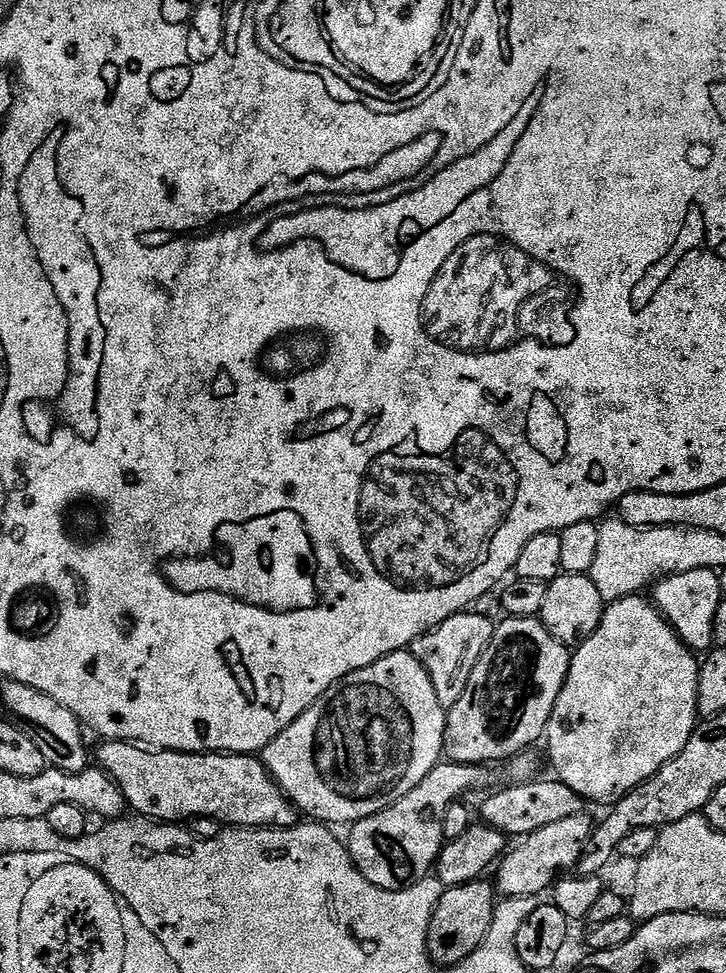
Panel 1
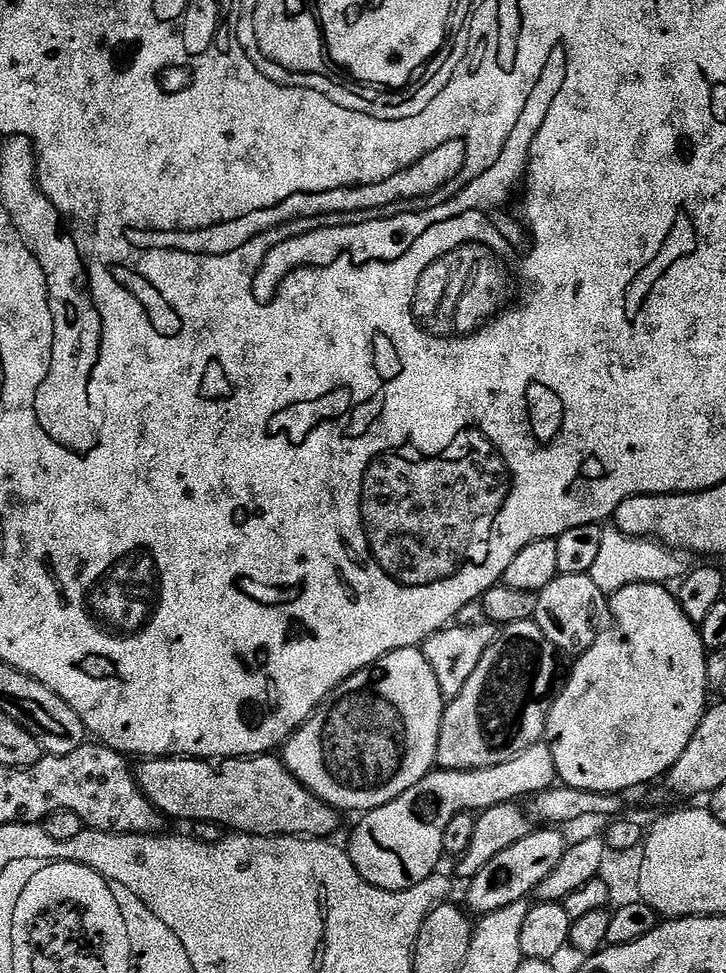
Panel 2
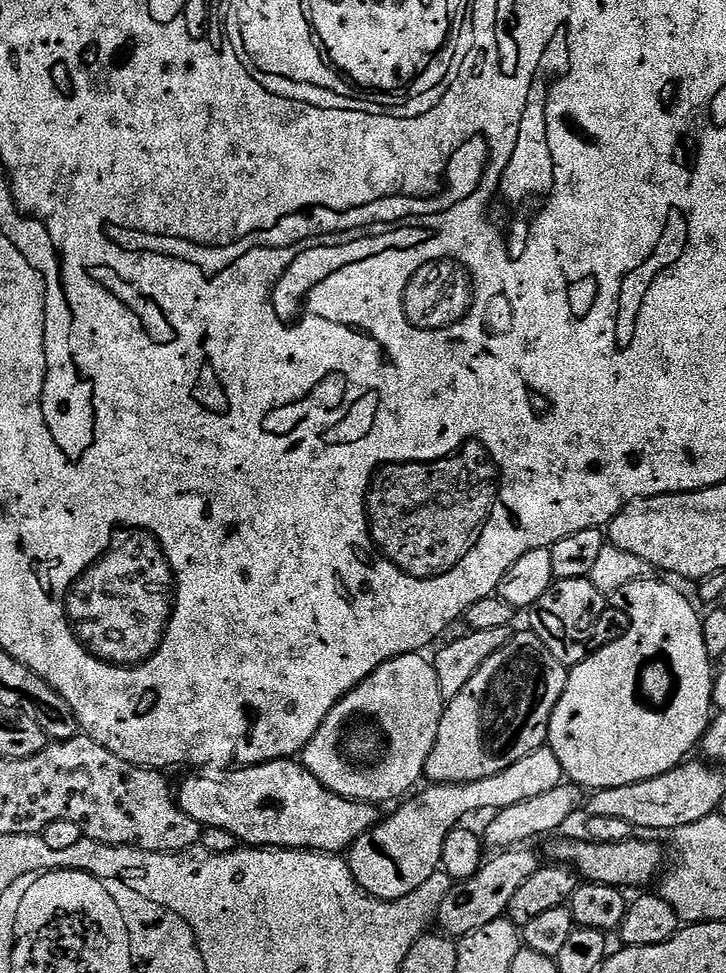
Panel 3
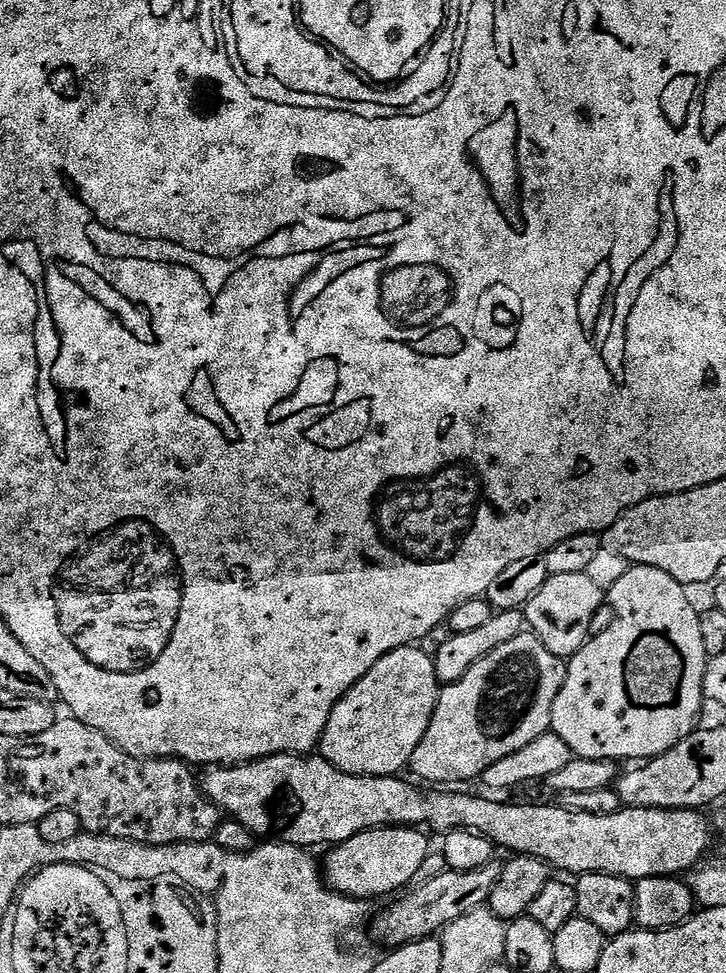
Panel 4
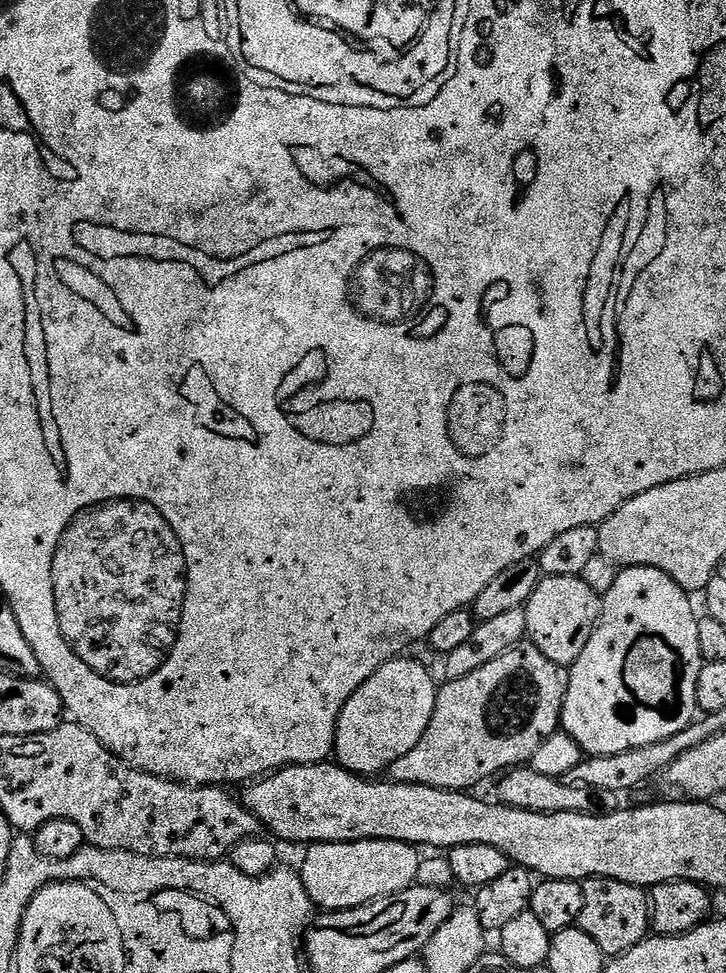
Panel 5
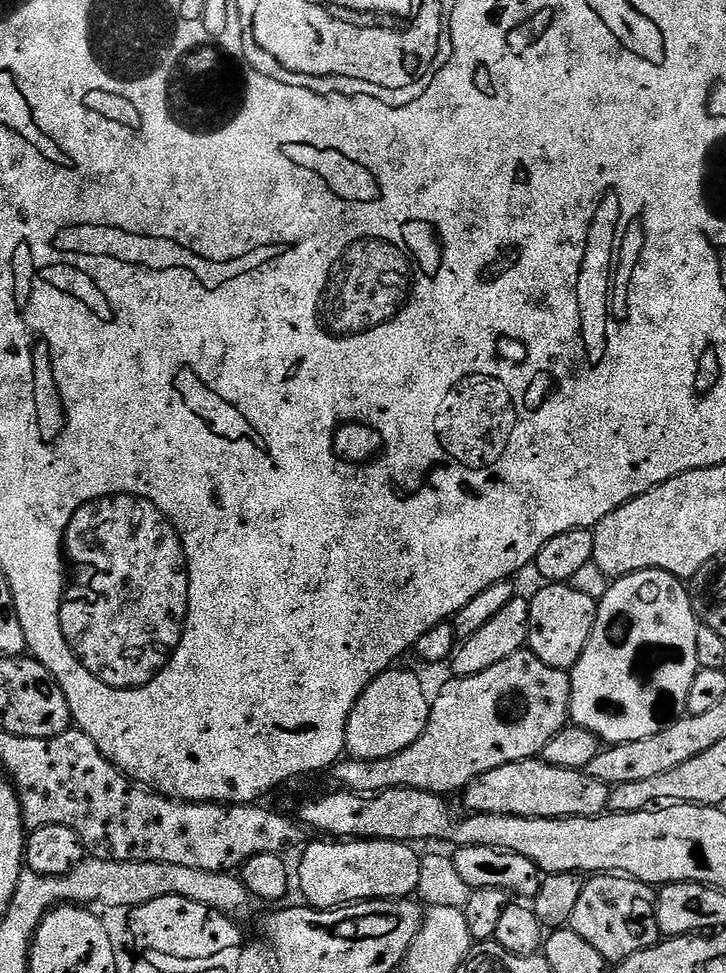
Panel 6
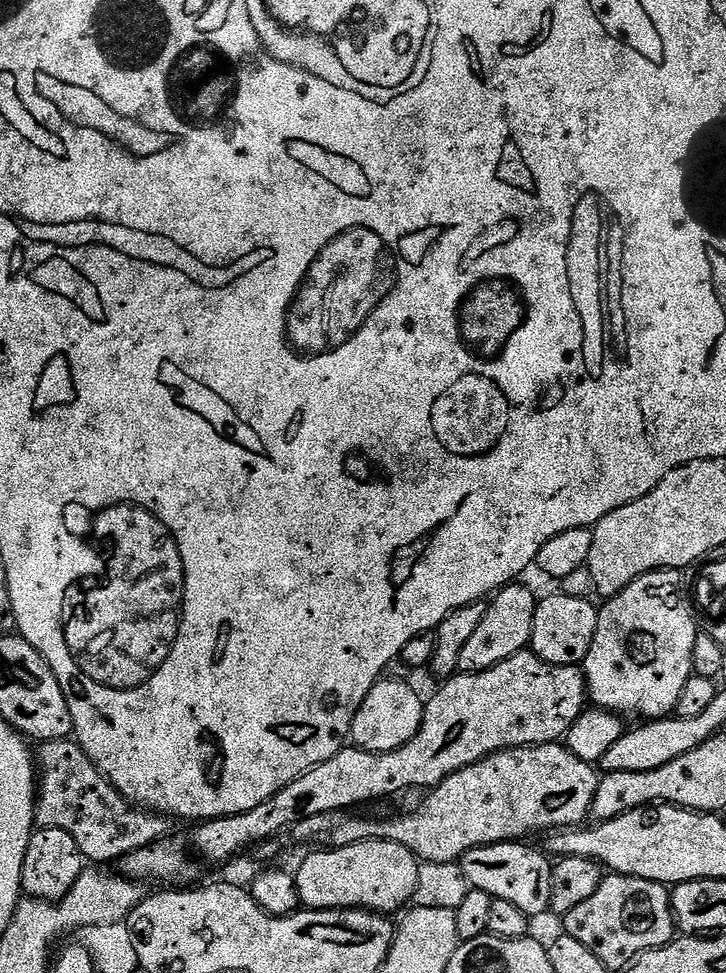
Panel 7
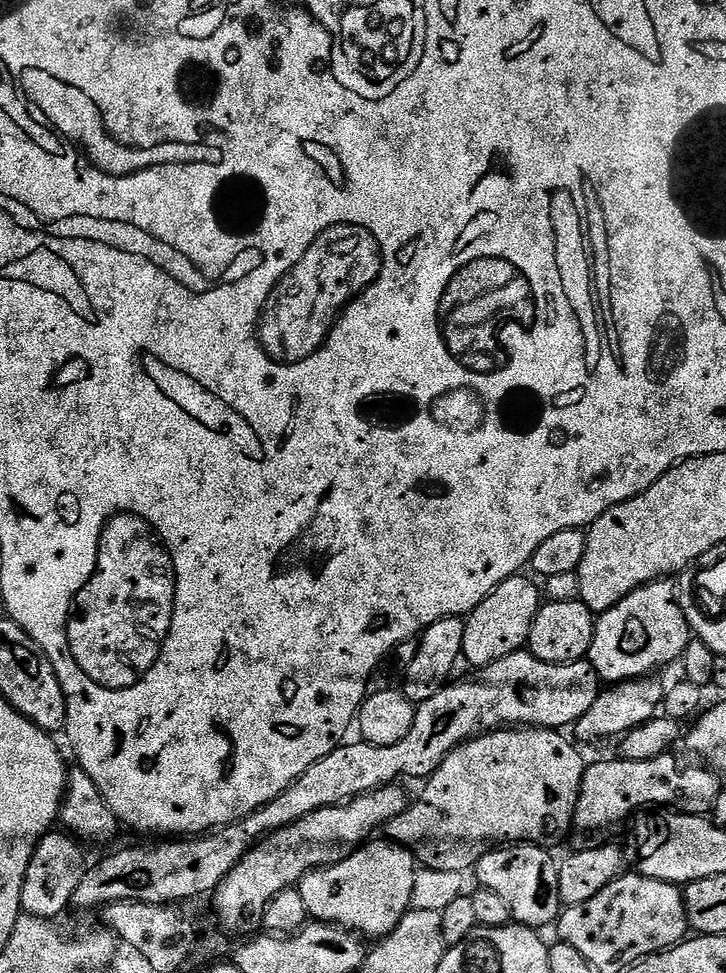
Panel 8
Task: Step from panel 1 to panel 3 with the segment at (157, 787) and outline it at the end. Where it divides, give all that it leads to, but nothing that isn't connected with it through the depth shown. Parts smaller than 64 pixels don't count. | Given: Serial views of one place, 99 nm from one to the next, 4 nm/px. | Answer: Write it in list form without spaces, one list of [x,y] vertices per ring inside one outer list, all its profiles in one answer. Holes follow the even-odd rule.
[[[292,758],[271,760],[265,764],[232,766],[227,770],[208,770],[205,776],[188,776],[178,784],[182,810],[204,828],[230,830],[241,845],[254,848],[303,848],[314,852],[343,853],[364,832],[369,832],[381,819],[377,805],[366,800],[347,800],[329,790],[303,763]]]

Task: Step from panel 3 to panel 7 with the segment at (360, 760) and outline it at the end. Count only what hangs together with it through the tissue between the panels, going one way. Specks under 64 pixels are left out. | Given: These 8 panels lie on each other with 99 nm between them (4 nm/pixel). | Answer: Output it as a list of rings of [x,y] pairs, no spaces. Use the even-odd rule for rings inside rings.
[[[381,678],[366,694],[366,702],[358,710],[352,723],[351,743],[367,752],[398,750],[418,734],[424,717],[425,701],[408,684],[400,680]]]

